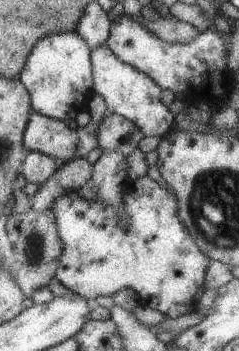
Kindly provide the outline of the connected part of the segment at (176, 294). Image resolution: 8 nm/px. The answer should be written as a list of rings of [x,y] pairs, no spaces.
[[[147,175],[126,183],[120,195],[124,201],[124,215],[128,225],[126,231],[116,223],[120,219],[120,213],[116,213],[114,207],[98,199],[89,200],[73,192],[58,197],[57,201],[49,206],[54,211],[58,237],[62,241],[62,257],[55,271],[56,279],[66,289],[92,302],[97,297],[111,296],[117,291],[132,289],[139,295],[139,304],[157,309],[166,318],[176,319],[192,313],[190,307],[199,303],[205,290],[204,281],[210,259],[202,253],[179,218],[177,198]]]

